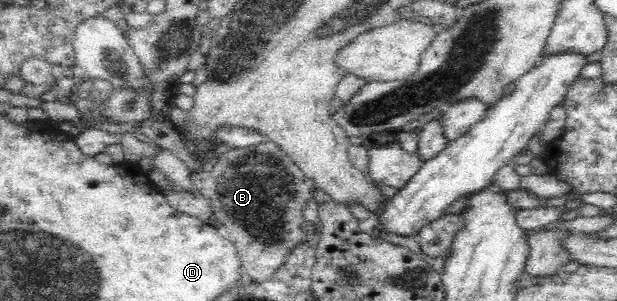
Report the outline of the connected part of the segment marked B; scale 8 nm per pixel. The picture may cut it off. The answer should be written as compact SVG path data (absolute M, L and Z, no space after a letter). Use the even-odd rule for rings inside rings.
M262 141L249 147L237 147L221 154L213 167L201 172L191 172L191 181L211 203L214 214L223 225L223 232L237 248L244 273L251 281L263 283L286 261L294 247L305 242L301 223L301 210L314 195L314 183L295 165L295 162L273 141Z

